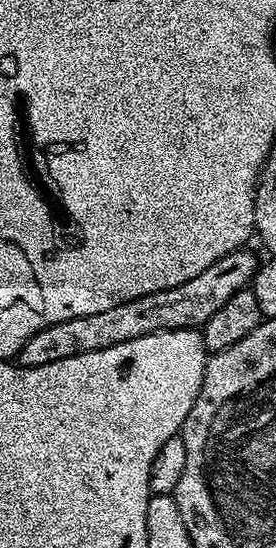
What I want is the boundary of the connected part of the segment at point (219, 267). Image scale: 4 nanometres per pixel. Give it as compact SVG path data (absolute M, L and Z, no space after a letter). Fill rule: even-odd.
M239 250L212 262L208 270L200 270L196 278L188 278L188 282L180 282L180 286L172 286L156 294L144 294L144 298L136 298L132 302L120 302L120 306L112 306L112 310L104 310L100 314L56 322L32 334L32 338L24 342L16 357L17 363L23 368L44 366L48 362L60 362L60 358L72 358L72 354L92 354L92 350L108 350L108 346L120 346L120 342L158 332L161 328L201 329L208 318L212 318L212 314L216 314L216 310L220 310L220 306L228 302L228 298L243 291L253 281L260 260L246 251Z

